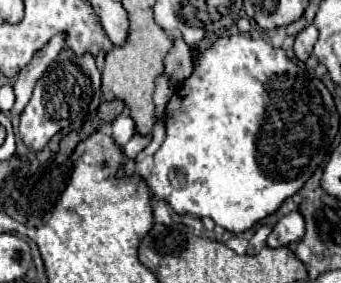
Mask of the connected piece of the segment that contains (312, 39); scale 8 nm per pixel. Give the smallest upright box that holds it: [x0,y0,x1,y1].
[294,25,318,62]

